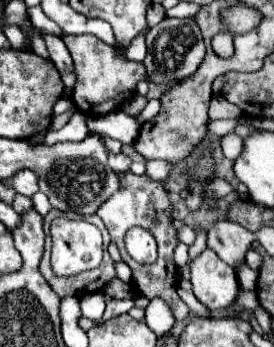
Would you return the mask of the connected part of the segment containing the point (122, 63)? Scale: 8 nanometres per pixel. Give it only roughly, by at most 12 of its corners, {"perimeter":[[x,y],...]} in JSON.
{"perimeter":[[68,34],[76,108],[118,110],[146,80],[142,62],[92,34]]}

